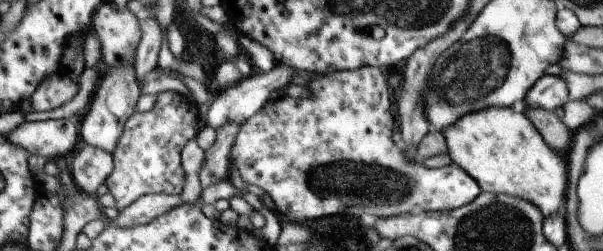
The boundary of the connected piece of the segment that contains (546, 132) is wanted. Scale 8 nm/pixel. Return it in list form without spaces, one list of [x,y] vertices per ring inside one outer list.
[[[522,107],[526,118],[535,126],[547,147],[555,151],[565,152],[567,145],[571,145],[571,132],[561,123],[560,118],[545,109],[527,109]]]

